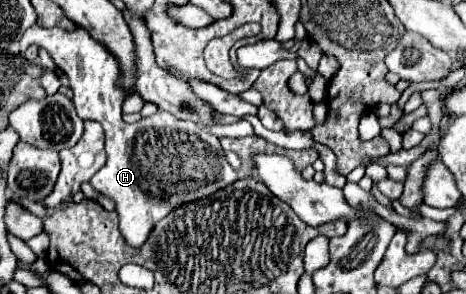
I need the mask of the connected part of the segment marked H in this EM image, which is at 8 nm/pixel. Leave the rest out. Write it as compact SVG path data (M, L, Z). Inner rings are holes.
M35 24L25 30L21 50L27 50L31 44L45 48L57 68L67 74L79 118L97 120L105 130L107 162L91 178L91 186L115 202L119 230L129 246L143 246L153 226L177 206L193 202L195 198L207 198L239 180L239 174L225 160L219 138L195 122L173 118L169 112L157 112L135 124L125 124L121 120L121 108L127 92L119 86L121 64L85 28L77 26L73 32L67 32Z

